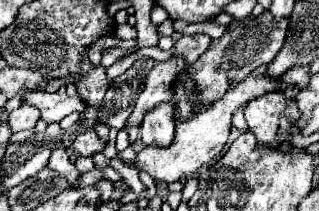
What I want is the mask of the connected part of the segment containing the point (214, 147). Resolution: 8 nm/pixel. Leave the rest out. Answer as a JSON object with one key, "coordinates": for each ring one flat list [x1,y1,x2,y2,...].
{"coordinates":[[247,76,243,82,231,86,231,90,219,102,215,102,215,106,179,122,175,128,175,138,173,138,171,146,167,146,167,148,145,146,141,152,137,152,135,160,131,160,129,164,135,166,139,172,147,172,155,184,171,184,171,182,181,180,183,176,195,174,201,166,209,166,221,156,229,130,231,130,233,112,241,104,257,98,269,90,273,90,273,86,271,86,271,82,263,82,263,76]]}

